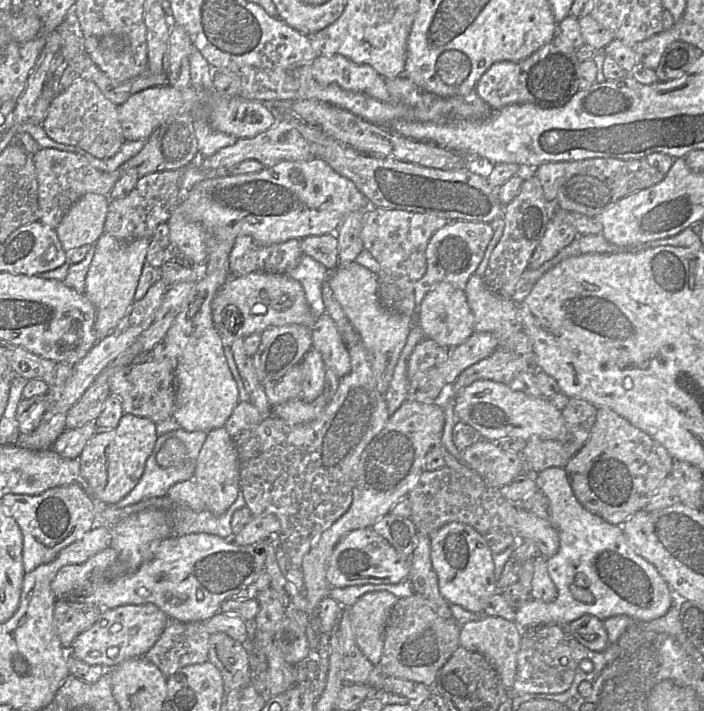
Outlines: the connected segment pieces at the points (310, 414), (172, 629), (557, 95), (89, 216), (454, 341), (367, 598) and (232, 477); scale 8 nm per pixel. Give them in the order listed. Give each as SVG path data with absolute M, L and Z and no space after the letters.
M324 392L314 401L303 398L293 399L282 404L272 405L271 414L288 424L300 424L314 420L327 406Z
M169 620L157 642L144 657L168 678L185 666L209 662L210 636L202 622Z
M556 37L520 62L494 63L478 81L475 92L492 108L498 110L511 104L530 103L541 108L565 105L580 91L580 61L576 49Z
M87 193L68 209L55 229L62 248L67 253L86 244L93 245L102 236L109 201L107 195Z
M448 282L437 283L425 295L420 305L418 324L425 337L447 348L455 348L464 343L475 329L474 315L464 290L457 289Z
M374 591L361 596L350 608L356 644L375 666L381 660L386 625L397 601L388 591Z
M225 427L207 433L199 452L193 480L205 493L206 510L221 515L235 502L240 492L240 469L236 445Z

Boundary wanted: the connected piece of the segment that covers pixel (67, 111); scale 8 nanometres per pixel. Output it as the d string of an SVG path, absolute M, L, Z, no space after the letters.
M85 79L74 81L54 96L42 126L54 141L80 147L100 159L112 157L125 142L118 106L108 100L94 82Z

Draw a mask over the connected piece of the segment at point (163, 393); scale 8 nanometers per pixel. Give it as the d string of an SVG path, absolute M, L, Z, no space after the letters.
M150 352L150 359L148 361L144 363L131 363L121 368L109 378L108 384L109 384L110 393L117 396L120 399L124 413L132 414L143 418L148 418L155 423L172 418L174 405L175 405L175 375L174 375L173 363L169 358L164 358L162 360L154 360L151 358L151 352Z

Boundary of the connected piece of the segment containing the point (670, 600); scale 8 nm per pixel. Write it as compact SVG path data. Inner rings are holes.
M547 468L536 474L535 481L549 501L549 522L560 542L558 553L545 558L557 597L551 603L531 598L516 610L514 623L523 630L544 624L568 625L586 614L602 622L618 615L626 615L641 623L663 617L673 605L676 595L656 567L634 552L622 527L590 513L577 501L564 468ZM574 583L591 593L592 603L573 597L570 585Z

